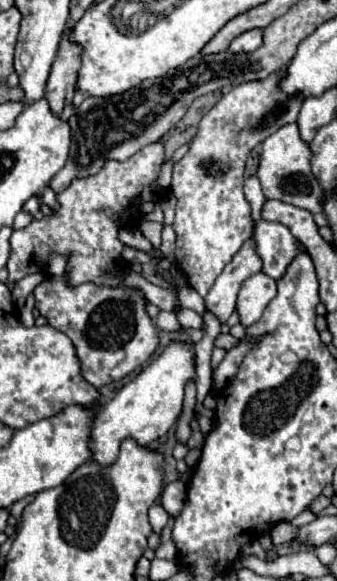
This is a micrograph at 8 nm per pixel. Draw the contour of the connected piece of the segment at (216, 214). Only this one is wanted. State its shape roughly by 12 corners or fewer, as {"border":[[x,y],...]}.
{"border":[[283,71],[241,83],[173,167],[175,255],[207,295],[253,233],[245,159],[293,123]]}

